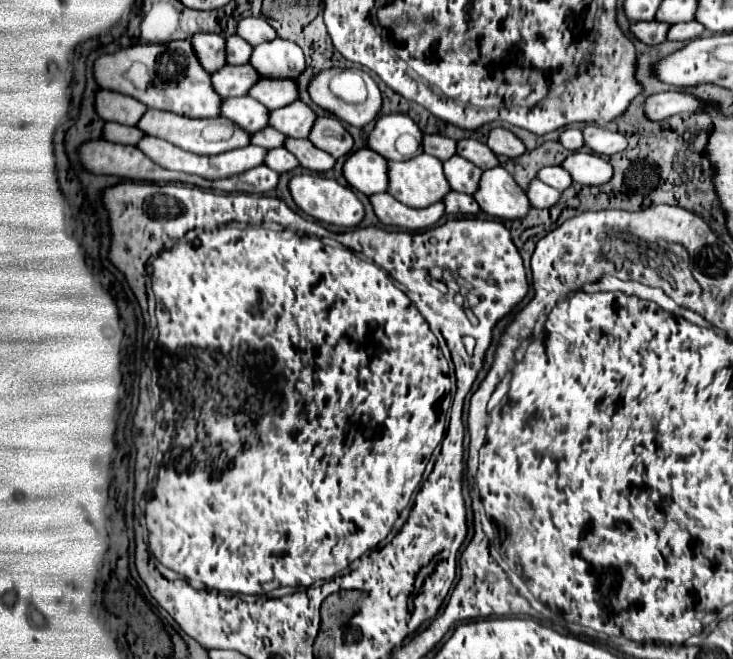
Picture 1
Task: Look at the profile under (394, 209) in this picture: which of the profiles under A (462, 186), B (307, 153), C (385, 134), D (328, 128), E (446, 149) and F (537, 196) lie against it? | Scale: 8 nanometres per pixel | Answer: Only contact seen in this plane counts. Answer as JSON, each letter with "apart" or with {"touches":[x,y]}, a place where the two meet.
{"A":"apart","B":"apart","C":"apart","D":"apart","E":"apart","F":"apart"}

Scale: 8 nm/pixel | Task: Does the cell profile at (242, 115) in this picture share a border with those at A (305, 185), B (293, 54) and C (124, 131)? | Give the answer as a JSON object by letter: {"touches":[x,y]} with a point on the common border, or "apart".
{"A":"apart","B":"apart","C":"apart"}

